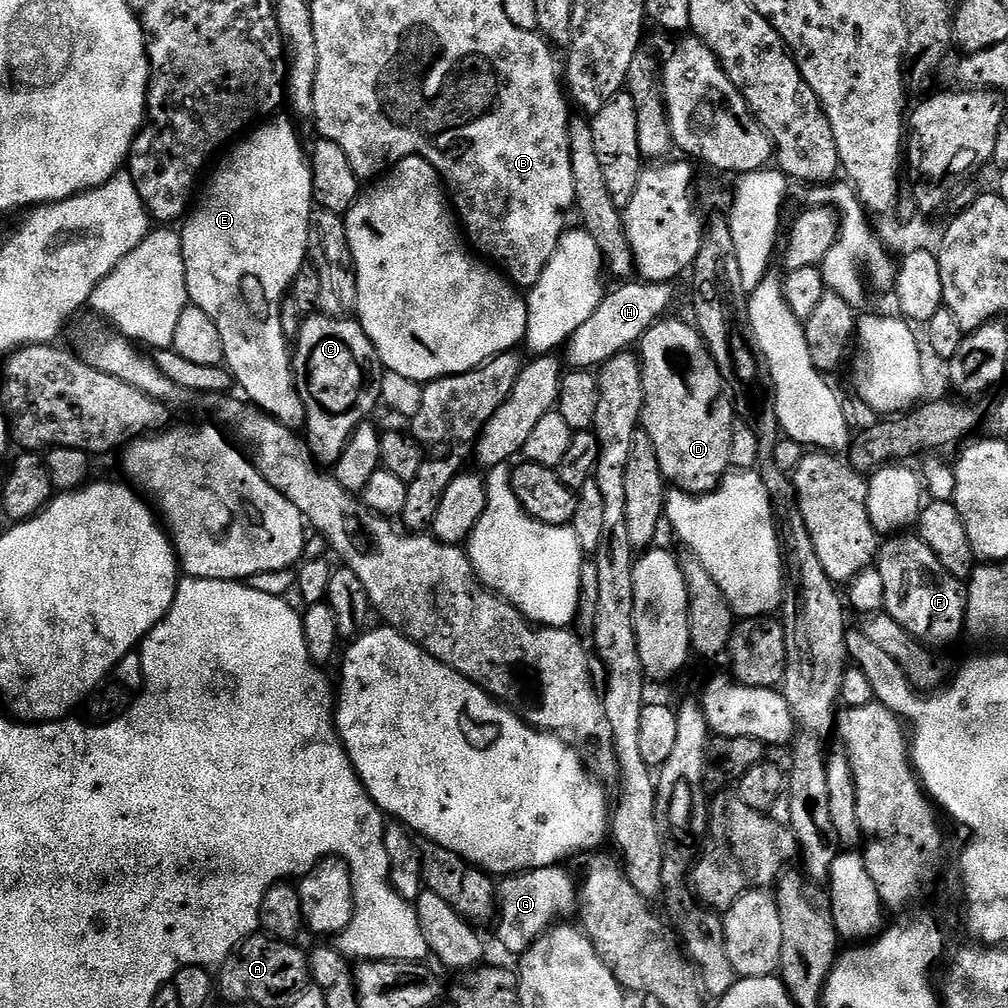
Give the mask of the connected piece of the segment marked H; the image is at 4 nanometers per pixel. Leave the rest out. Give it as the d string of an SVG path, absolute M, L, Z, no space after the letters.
M624 282L612 293L603 297L600 305L586 319L584 325L574 330L566 343L567 367L572 370L596 370L619 352L627 352L639 345L640 339L652 329L657 320L665 319L668 307L676 292L671 283L649 284L647 282Z

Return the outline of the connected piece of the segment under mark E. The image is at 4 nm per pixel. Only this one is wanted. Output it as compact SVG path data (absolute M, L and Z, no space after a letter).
M269 119L267 122L251 129L219 161L219 164L221 163L220 169L213 174L212 181L209 182L208 189L204 192L204 197L202 197L202 192L198 203L189 211L182 227L179 229L179 233L182 242L182 254L186 262L186 286L188 287L189 301L206 314L210 314L214 326L218 326L218 334L222 338L222 346L224 347L224 364L228 371L232 373L233 381L238 385L238 388L241 388L239 391L257 408L263 408L265 412L271 414L275 420L285 424L287 428L300 430L304 427L304 400L300 397L300 391L296 389L294 356L290 351L290 342L285 338L282 330L282 306L289 295L292 281L300 273L300 267L308 260L308 223L314 207L314 197L312 195L312 166L309 153L306 148L300 145L300 136L296 133L295 126L288 120L280 119Z

